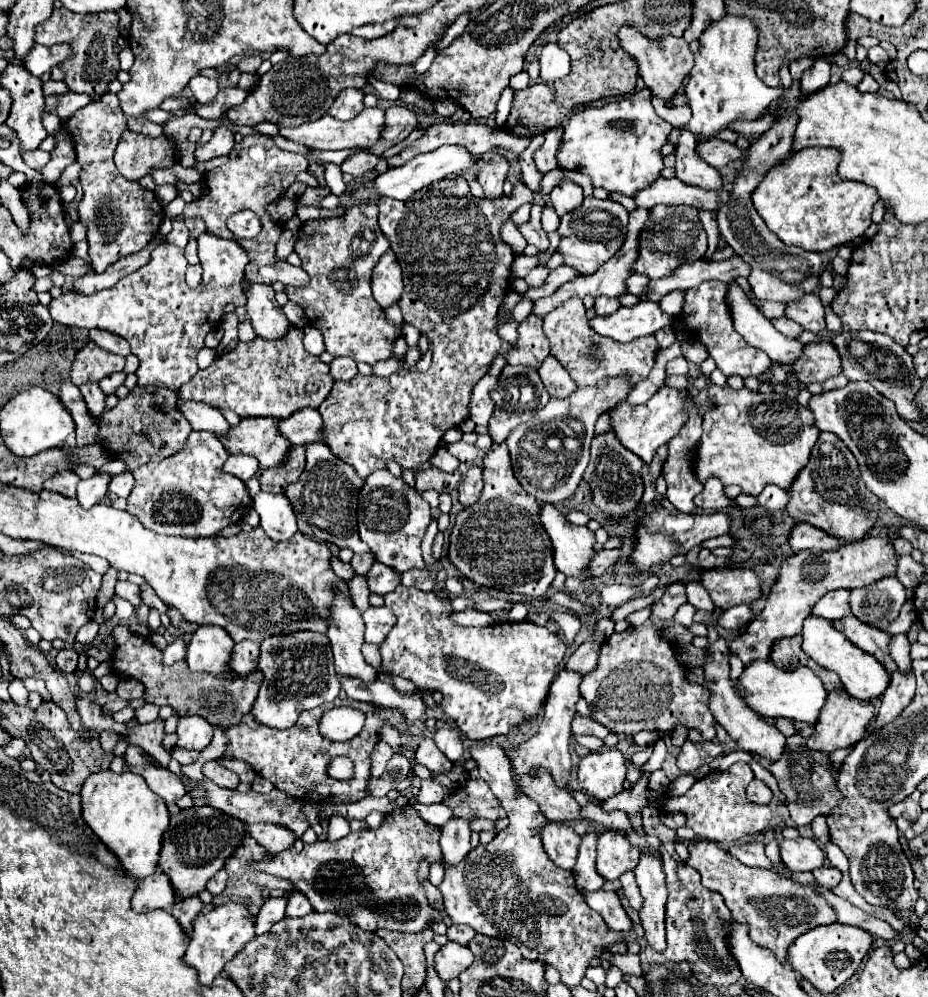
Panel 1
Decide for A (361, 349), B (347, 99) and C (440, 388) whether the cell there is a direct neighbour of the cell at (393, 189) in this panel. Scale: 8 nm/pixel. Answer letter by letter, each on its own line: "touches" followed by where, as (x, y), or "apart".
A: touches (367, 202)
B: apart
C: touches (418, 190)

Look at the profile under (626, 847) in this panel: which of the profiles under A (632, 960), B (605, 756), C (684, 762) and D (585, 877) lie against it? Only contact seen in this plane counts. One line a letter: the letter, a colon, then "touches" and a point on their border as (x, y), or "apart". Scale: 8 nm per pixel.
A: apart
B: apart
C: apart
D: touches (595, 860)

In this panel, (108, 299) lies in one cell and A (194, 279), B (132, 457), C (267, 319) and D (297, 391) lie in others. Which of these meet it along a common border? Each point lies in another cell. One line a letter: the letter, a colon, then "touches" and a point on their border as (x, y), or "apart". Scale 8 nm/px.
A: touches (186, 281)
B: touches (158, 386)
C: touches (243, 291)
D: touches (188, 380)

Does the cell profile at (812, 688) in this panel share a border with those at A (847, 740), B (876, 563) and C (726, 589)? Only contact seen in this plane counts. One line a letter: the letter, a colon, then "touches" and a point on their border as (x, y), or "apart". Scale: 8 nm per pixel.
A: touches (821, 709)
B: touches (757, 660)
C: apart

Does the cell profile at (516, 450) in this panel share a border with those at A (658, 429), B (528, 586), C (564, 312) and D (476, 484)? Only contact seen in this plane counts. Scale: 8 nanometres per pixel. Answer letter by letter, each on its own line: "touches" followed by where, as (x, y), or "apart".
A: touches (615, 405)
B: touches (516, 476)
C: touches (607, 377)
D: apart

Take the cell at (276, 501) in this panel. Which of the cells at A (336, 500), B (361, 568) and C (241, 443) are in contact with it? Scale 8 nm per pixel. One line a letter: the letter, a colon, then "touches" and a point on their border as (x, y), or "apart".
A: touches (293, 509)
B: apart
C: apart

